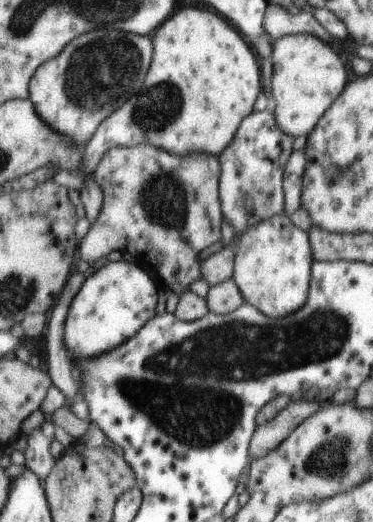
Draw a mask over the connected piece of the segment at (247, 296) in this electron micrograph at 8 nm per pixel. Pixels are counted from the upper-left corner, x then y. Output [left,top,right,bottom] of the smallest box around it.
[232,213,313,319]

